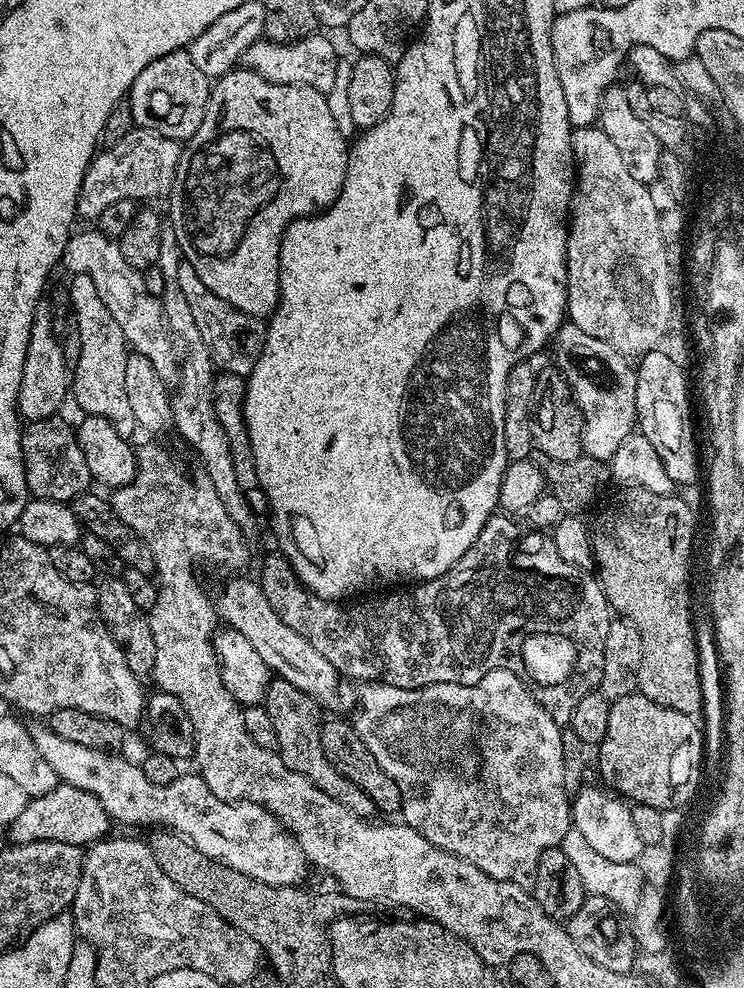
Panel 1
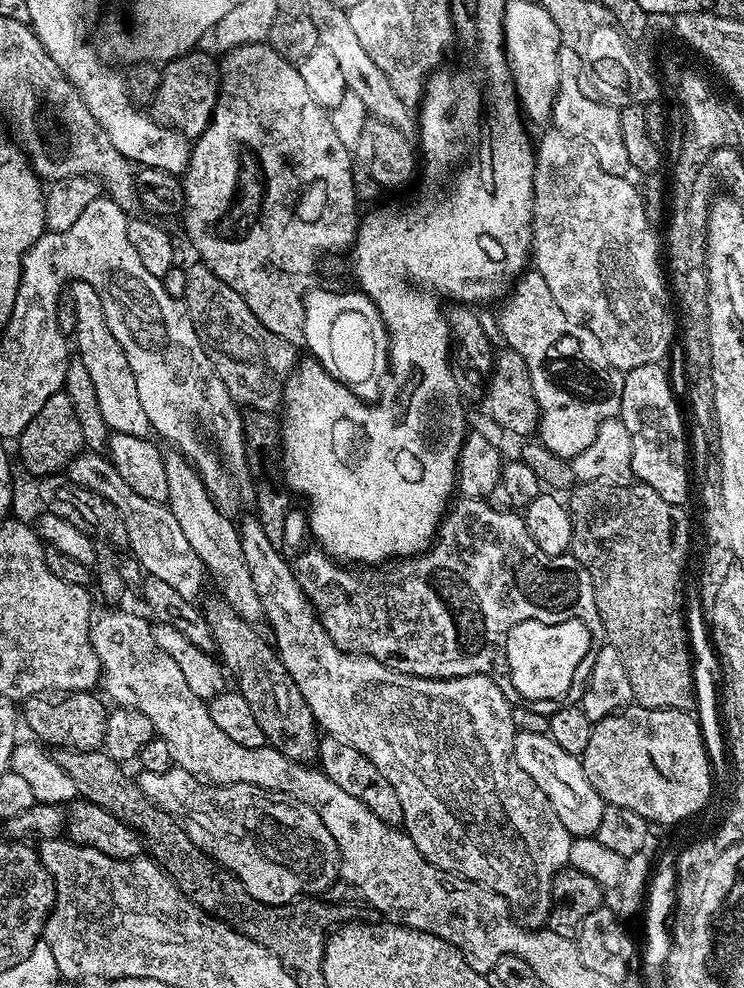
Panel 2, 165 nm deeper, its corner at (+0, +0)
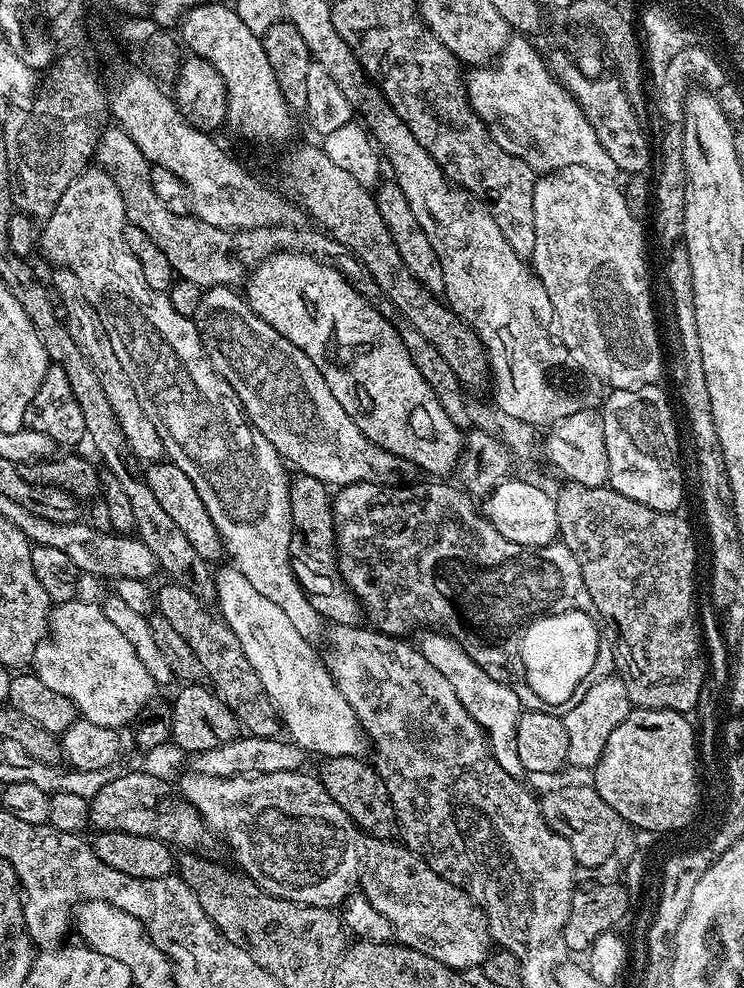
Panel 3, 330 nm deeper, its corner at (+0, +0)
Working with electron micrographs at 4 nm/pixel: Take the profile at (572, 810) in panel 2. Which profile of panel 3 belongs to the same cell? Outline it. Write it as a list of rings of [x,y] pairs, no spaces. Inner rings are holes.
[[[430,632],[423,636],[418,647],[423,657],[454,687],[458,700],[468,714],[484,729],[491,746],[492,756],[502,770],[511,776],[521,777],[525,771],[518,756],[517,723],[523,711],[514,690],[495,682],[492,675],[480,666],[464,650],[455,639],[444,632]]]

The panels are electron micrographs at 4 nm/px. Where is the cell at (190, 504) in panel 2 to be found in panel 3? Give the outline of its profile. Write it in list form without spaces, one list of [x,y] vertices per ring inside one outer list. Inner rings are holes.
[[[235,566],[216,568],[215,603],[220,604],[219,615],[234,630],[242,642],[242,654],[254,666],[254,674],[262,682],[265,693],[276,708],[276,715],[286,729],[292,743],[305,753],[317,752],[320,758],[329,756],[359,756],[369,751],[365,736],[350,702],[342,698],[336,680],[328,672],[323,655],[315,652],[313,641],[302,638],[290,618],[270,598],[258,594]]]

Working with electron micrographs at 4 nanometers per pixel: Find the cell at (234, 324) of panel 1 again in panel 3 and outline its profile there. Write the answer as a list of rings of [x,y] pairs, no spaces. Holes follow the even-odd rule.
[[[232,286],[203,289],[194,319],[204,352],[208,356],[208,363],[214,366],[221,378],[230,382],[234,394],[238,394],[248,421],[268,439],[274,450],[278,450],[284,461],[293,469],[297,468],[297,473],[318,478],[329,486],[358,482],[379,484],[387,481],[392,467],[398,464],[397,457],[364,437],[362,430],[358,430],[358,426],[350,418],[350,414],[342,410],[330,386],[326,386],[326,378],[322,378],[318,366],[314,366],[314,362],[310,362],[310,358],[306,358],[306,354],[298,350],[298,346],[278,334],[278,330],[262,322],[262,318],[258,318],[254,310],[250,310],[247,299],[241,293],[239,296],[236,291]]]

